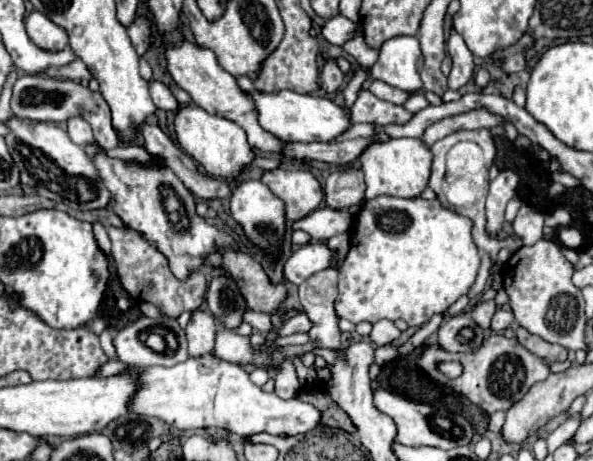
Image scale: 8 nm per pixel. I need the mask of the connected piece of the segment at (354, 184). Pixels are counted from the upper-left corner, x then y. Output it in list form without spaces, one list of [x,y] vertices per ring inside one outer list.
[[[349,168],[333,172],[325,184],[325,204],[335,210],[359,206],[365,200],[365,180],[361,170]]]

